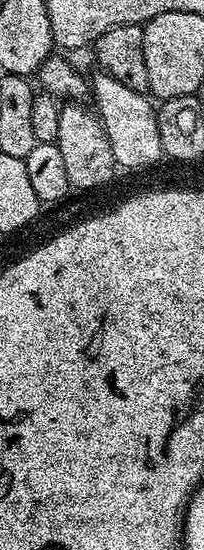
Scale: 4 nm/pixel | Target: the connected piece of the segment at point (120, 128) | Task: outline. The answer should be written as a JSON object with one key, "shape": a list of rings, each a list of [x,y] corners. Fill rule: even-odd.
{"shape":[[[98,74],[98,77],[92,80],[93,98],[93,107],[98,119],[102,121],[102,129],[106,131],[115,165],[119,169],[150,168],[158,159],[163,159],[158,113],[149,95],[132,90],[130,85],[116,78]]]}

